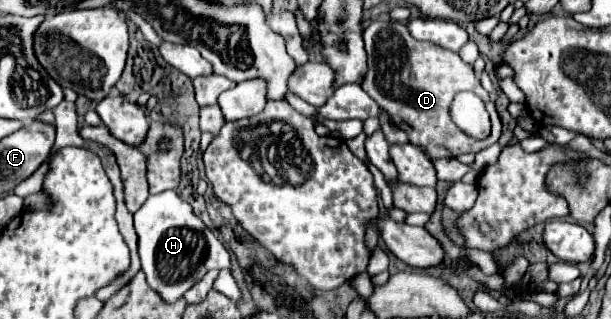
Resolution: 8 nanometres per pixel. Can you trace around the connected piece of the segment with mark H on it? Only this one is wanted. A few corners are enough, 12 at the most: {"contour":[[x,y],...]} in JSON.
{"contour":[[176,191],[134,213],[148,285],[168,303],[230,253]]}

